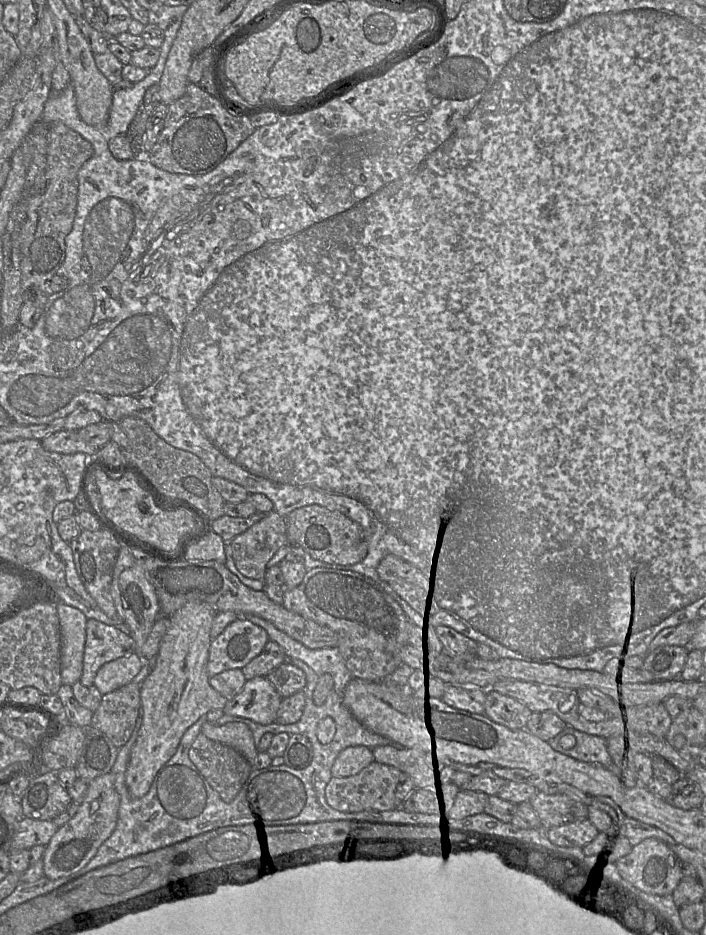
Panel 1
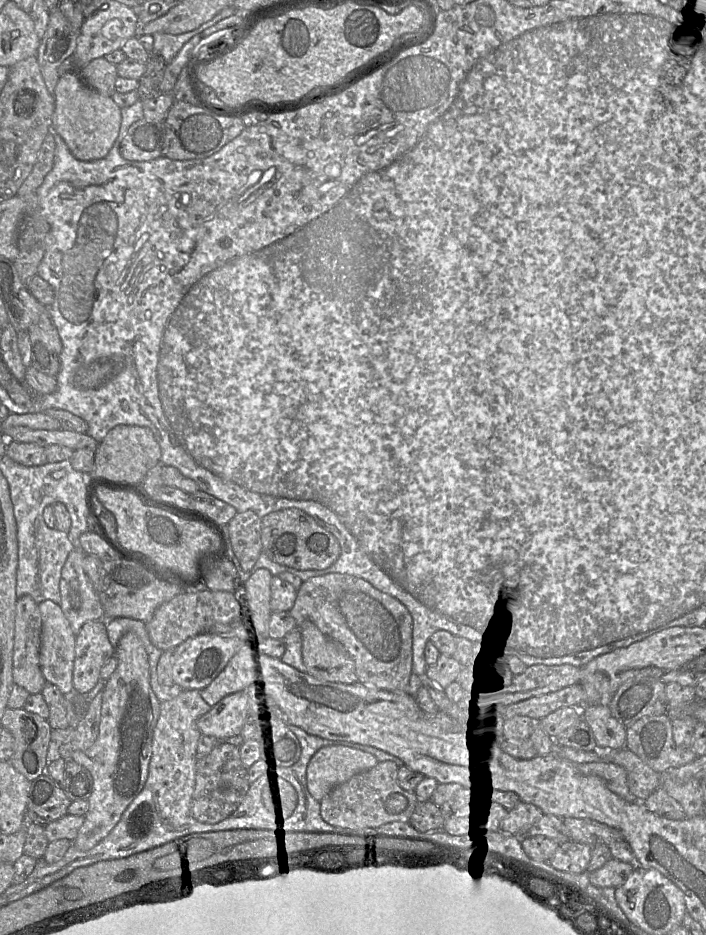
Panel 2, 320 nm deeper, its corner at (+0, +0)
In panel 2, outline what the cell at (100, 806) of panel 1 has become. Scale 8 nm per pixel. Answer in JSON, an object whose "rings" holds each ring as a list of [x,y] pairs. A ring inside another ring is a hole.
{"rings":[[[131,632],[124,634],[114,656],[118,665],[103,690],[98,737],[90,748],[71,755],[71,759],[88,769],[93,778],[85,820],[73,841],[81,851],[92,849],[104,839],[143,790],[148,778],[154,729],[160,714],[161,702],[151,688],[148,654],[140,639]]]}

